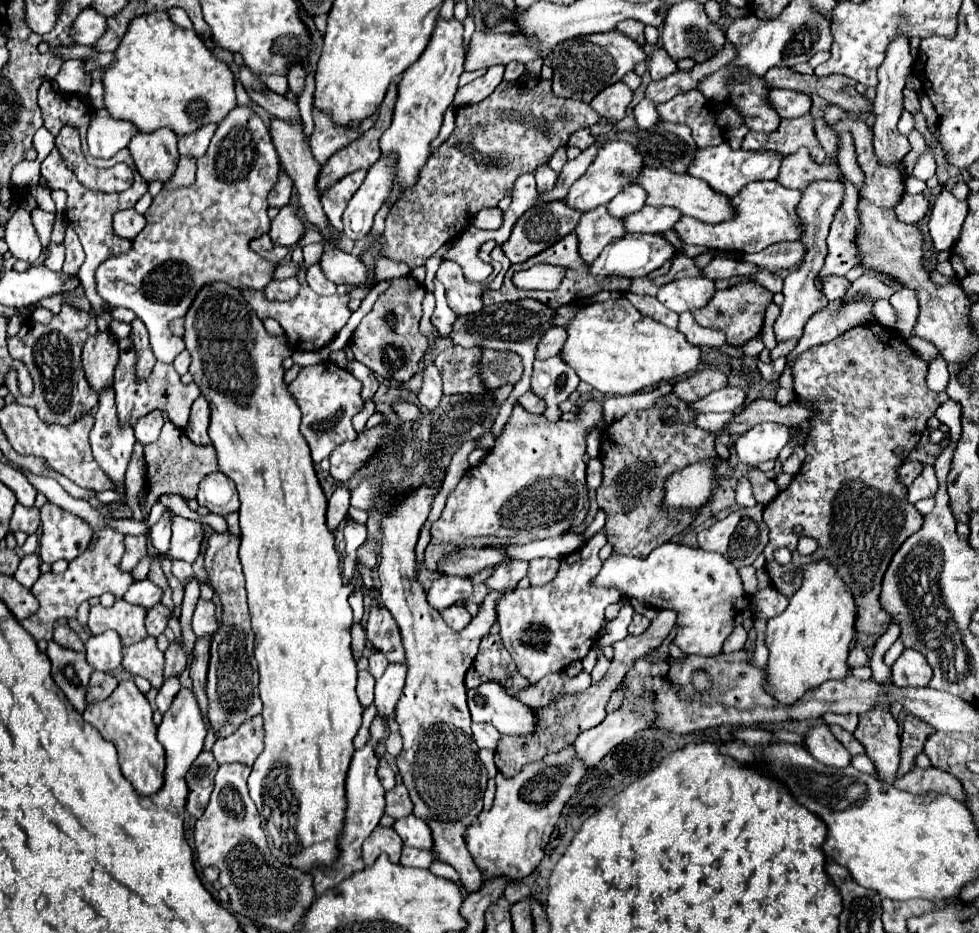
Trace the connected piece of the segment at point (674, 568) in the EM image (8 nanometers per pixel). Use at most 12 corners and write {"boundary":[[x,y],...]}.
{"boundary":[[665,542],[647,558],[611,554],[595,576],[677,612],[673,642],[715,656],[753,616],[723,554]]}

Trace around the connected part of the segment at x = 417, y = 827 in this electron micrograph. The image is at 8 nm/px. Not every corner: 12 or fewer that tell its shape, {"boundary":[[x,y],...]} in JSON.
{"boundary":[[417,816],[393,824],[405,846],[433,850],[427,822]]}

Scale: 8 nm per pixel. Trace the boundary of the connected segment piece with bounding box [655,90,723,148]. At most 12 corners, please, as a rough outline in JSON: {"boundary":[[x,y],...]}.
{"boundary":[[699,90],[655,106],[659,122],[687,124],[701,148],[723,142]]}

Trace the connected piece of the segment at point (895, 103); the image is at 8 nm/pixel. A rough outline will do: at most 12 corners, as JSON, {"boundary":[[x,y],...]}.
{"boundary":[[897,36],[879,66],[875,156],[899,164],[911,150],[899,134],[907,76],[915,60]]}

